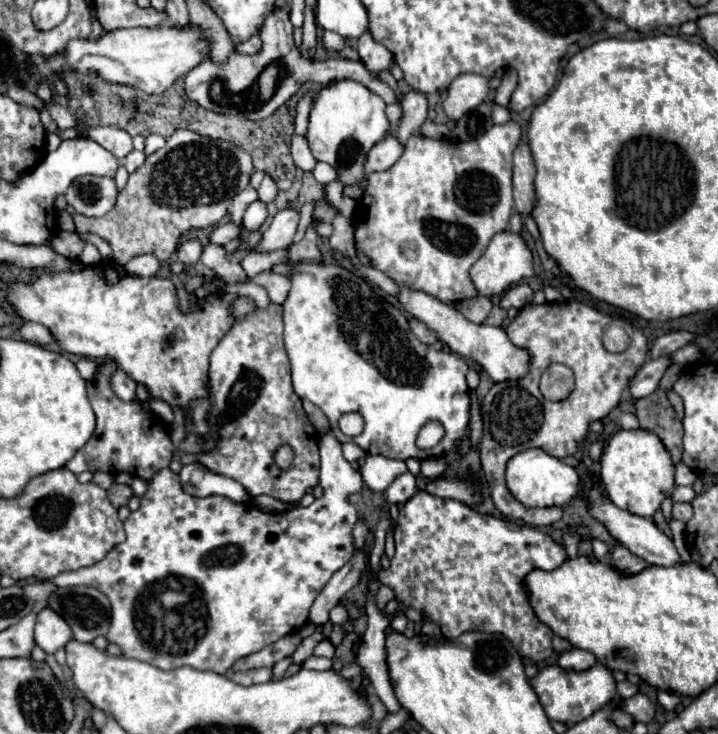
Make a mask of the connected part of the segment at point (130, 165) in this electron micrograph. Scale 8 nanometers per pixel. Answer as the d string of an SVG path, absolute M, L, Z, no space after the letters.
M132 150L126 158L124 158L124 166L128 168L128 172L134 172L136 168L142 166L142 162L146 160L146 154L142 150Z

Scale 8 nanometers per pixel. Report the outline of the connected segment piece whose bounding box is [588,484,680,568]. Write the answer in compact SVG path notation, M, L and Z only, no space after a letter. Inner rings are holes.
M598 484L592 486L588 498L590 498L590 512L592 512L592 516L594 516L596 520L600 520L600 522L608 528L608 532L610 532L620 544L624 544L632 554L644 558L648 564L654 564L654 566L666 566L666 568L668 568L668 566L680 564L680 554L678 554L676 546L672 544L672 540L670 540L662 530L656 528L656 524L654 524L650 518L642 518L642 516L636 516L636 514L630 514L630 512L624 512L624 510L616 508L610 500L606 500L606 498L600 494Z

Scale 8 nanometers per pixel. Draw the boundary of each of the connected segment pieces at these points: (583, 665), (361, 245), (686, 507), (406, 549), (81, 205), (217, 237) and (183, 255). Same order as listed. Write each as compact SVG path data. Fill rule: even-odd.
M572 648L572 650L564 652L564 654L560 654L558 664L560 664L564 670L584 672L584 670L596 666L596 658L594 658L594 654L590 654L590 652L586 652L586 650Z
M512 120L502 124L502 126L492 126L486 130L486 134L481 134L479 138L473 138L466 142L432 140L432 138L424 138L424 136L412 136L406 142L406 150L404 150L402 158L390 170L368 174L368 186L366 186L362 198L358 200L358 210L352 216L352 222L354 222L354 228L356 228L356 232L354 232L354 236L356 236L356 250L366 254L370 264L372 264L372 268L382 270L398 286L406 284L406 286L410 286L414 290L428 292L428 294L436 296L438 300L442 300L446 304L456 304L456 302L460 302L464 298L476 296L476 290L474 290L472 282L468 280L468 270L484 254L484 250L486 250L488 242L492 240L492 236L498 234L498 232L504 232L506 226L508 226L508 218L510 218L512 206L514 206L514 200L512 200L512 152L516 148L520 136L522 136L522 130Z
M674 504L674 510L672 510L672 516L676 520L682 520L682 522L688 522L692 518L692 506L690 504Z
M420 490L400 508L394 540L396 554L390 568L382 568L376 578L394 590L400 602L396 616L414 608L424 620L436 622L446 638L474 630L492 632L506 636L520 656L532 662L552 656L554 632L534 614L524 584L528 572L554 570L568 558L546 532L480 514L458 500L442 500Z
M80 176L66 192L68 204L84 216L104 216L116 204L116 196L114 178L102 176Z
M228 222L228 224L218 224L218 226L212 230L210 242L224 246L224 244L228 244L230 240L238 238L238 236L242 234L242 230L244 230L244 228L242 228L242 226L236 226L234 222Z
M186 240L186 242L180 244L180 248L178 248L178 260L184 264L186 272L192 270L192 268L198 264L200 256L202 256L202 246L200 246L198 240Z

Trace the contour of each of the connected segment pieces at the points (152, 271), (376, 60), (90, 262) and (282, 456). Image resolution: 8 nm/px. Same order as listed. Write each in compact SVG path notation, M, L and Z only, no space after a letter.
M150 254L136 256L134 260L130 260L126 264L126 272L130 276L156 276L160 272L160 268L162 268L162 264Z
M364 32L360 36L360 40L358 40L358 54L360 54L360 60L364 62L364 66L374 76L378 76L378 72L382 72L382 70L390 70L390 64L394 60L388 48L384 48L378 42L374 42L370 32Z
M88 242L88 244L84 246L84 252L80 254L80 262L82 262L82 264L86 264L86 266L96 266L98 262L102 262L98 248L96 248L94 244L90 244L90 242Z
M282 446L278 452L276 452L276 466L278 468L288 468L288 464L292 462L292 458L294 458L294 452L292 452L292 448L290 446Z

